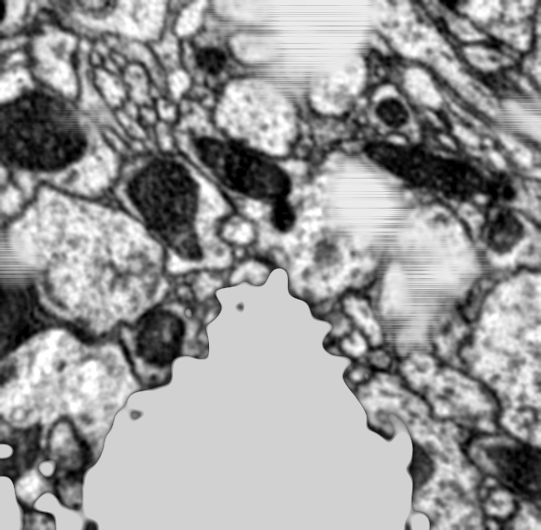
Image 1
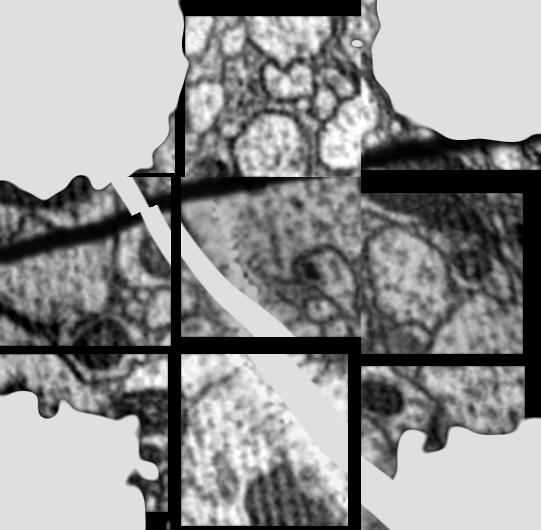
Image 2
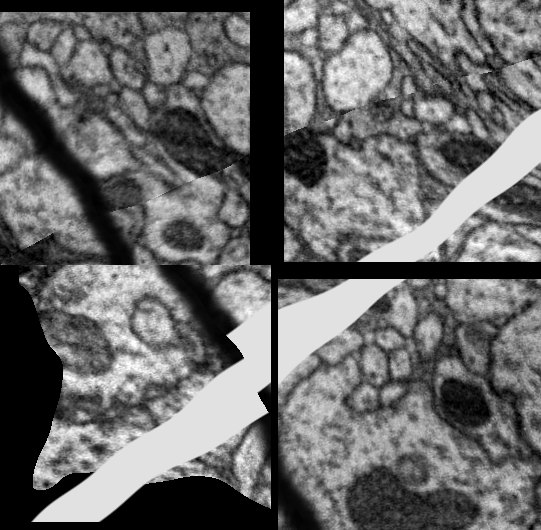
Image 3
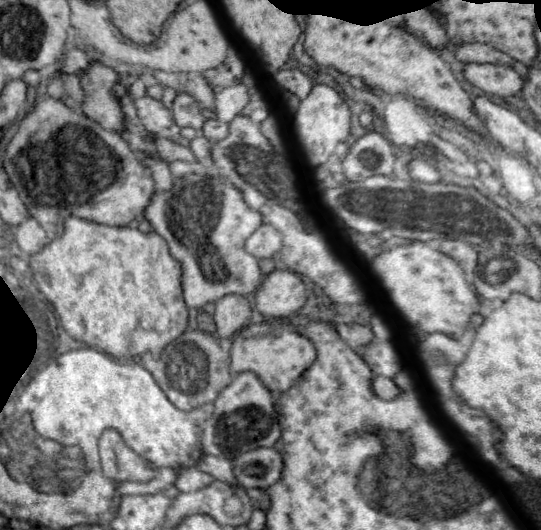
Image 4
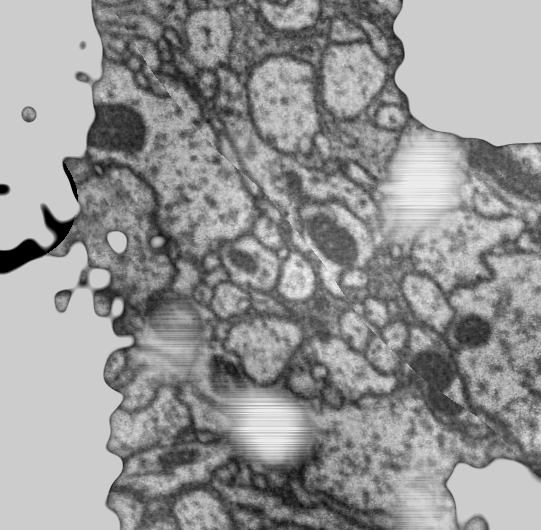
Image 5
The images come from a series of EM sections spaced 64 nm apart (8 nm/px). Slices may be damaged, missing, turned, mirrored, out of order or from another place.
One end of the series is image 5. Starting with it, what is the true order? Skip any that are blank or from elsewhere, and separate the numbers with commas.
5, 3, 2, 4, 1

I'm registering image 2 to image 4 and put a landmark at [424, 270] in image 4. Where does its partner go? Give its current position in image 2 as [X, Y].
[406, 255]

